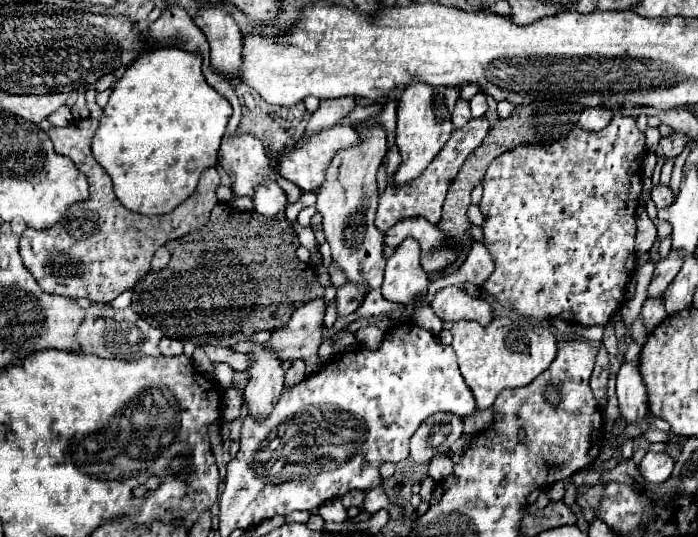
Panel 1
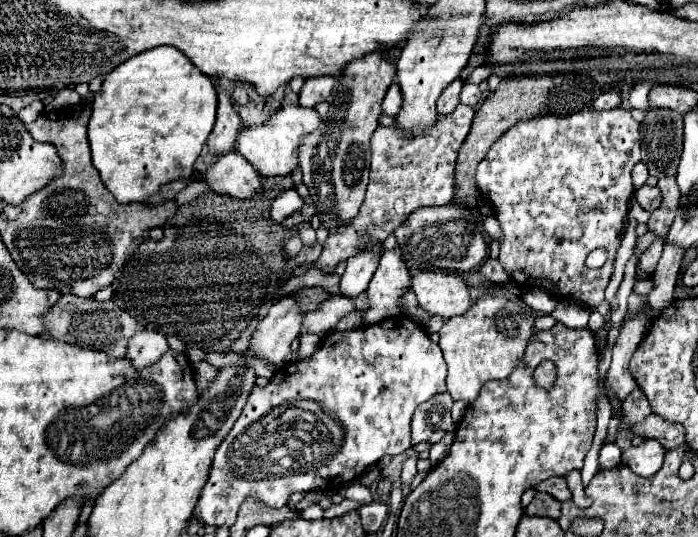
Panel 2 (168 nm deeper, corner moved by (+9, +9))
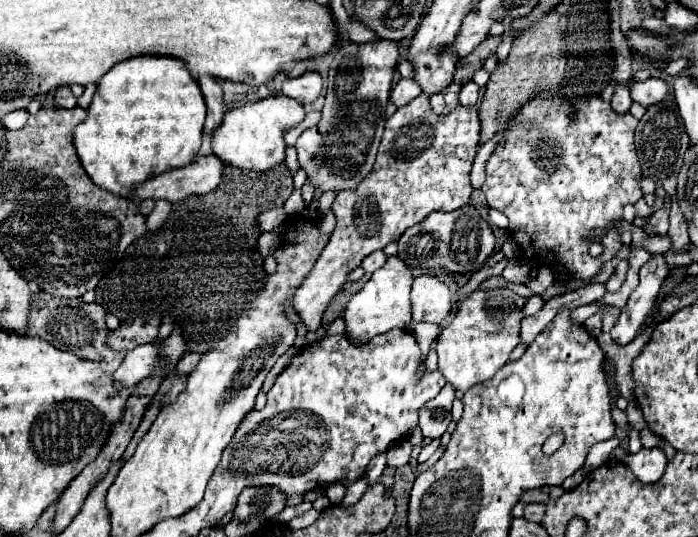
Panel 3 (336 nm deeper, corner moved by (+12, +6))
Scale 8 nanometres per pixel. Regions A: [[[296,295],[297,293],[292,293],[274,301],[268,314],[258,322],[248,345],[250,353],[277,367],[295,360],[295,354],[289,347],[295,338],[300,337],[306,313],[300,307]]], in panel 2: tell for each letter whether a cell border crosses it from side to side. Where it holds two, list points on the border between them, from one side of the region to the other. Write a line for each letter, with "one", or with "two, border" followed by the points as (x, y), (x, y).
A: one

